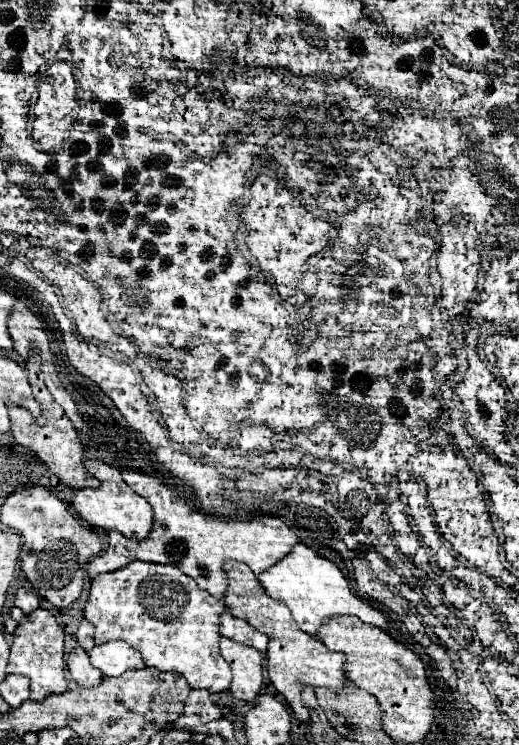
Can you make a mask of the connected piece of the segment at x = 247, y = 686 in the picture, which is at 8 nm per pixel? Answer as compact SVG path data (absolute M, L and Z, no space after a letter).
M220 638L220 654L232 664L232 694L238 700L258 700L264 682L264 654L246 644L234 644L230 638Z

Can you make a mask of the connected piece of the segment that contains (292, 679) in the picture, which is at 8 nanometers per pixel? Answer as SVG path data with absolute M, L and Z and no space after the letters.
M226 562L224 570L228 572L228 592L224 596L226 608L232 612L232 616L246 620L250 626L254 626L258 632L264 632L270 638L268 652L266 652L268 656L266 668L268 668L270 682L286 698L294 716L300 722L310 724L310 708L304 706L300 700L304 686L330 688L330 690L346 688L348 684L344 672L346 656L342 656L340 652L330 652L318 638L302 632L294 622L290 608L286 608L286 604L282 604L280 600L270 600L270 596L262 592L256 574L246 564Z

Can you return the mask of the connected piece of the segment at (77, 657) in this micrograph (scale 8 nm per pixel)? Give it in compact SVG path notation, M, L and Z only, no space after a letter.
M76 646L70 654L68 654L68 670L72 674L72 678L86 686L86 688L92 688L92 686L98 686L100 680L102 680L102 672L98 672L98 668L94 668L88 660L88 654L84 648Z

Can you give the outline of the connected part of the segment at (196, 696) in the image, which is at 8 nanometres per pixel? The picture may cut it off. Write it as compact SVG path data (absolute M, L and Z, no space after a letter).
M192 690L184 704L184 714L198 714L202 722L210 722L222 716L220 706L212 700L212 694L206 690Z

